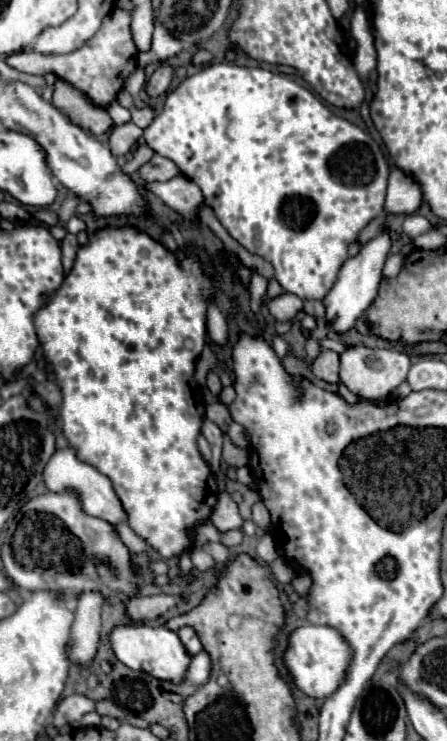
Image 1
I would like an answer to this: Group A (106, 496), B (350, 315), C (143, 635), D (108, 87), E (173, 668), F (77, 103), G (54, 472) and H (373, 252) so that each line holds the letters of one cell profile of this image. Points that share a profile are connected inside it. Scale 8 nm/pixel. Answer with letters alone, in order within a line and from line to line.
A G
B H
C E
D
F

